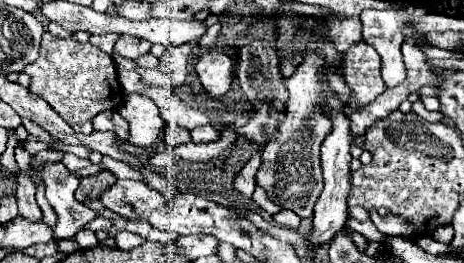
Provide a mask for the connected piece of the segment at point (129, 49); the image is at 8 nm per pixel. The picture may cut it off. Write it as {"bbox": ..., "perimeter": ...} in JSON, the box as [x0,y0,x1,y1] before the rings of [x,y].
{"bbox":[115,36,151,58],"perimeter":[[[119,36],[119,40],[115,42],[115,52],[121,54],[123,58],[137,58],[141,54],[147,54],[151,48],[151,42],[145,42],[145,40],[139,40],[139,38],[133,38],[133,36]]]}

